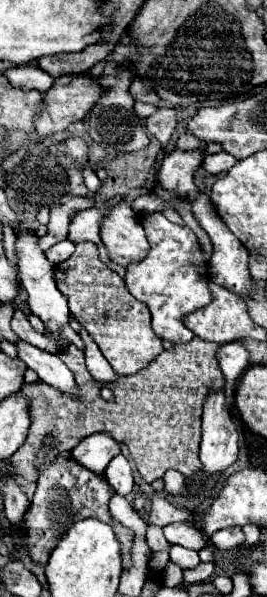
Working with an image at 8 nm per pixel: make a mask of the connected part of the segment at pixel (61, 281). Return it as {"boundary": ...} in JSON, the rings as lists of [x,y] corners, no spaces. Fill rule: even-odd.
{"boundary":[[[91,241],[75,243],[75,253],[55,265],[57,289],[67,297],[71,315],[87,329],[91,339],[101,349],[103,357],[119,375],[131,375],[145,369],[161,351],[161,339],[151,329],[149,309],[137,301],[125,287],[125,281],[109,269],[101,257],[99,247]]]}

